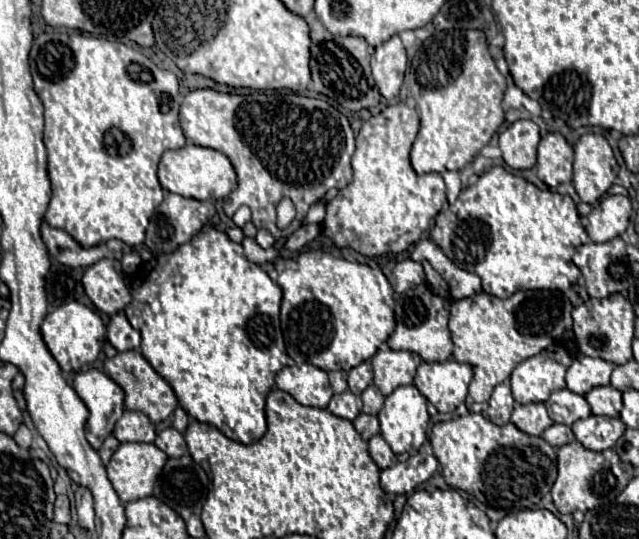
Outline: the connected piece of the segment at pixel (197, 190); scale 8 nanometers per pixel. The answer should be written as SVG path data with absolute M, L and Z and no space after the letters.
M184 145L180 149L164 151L158 167L158 179L166 191L178 193L182 197L192 197L198 201L224 199L236 187L236 173L230 159L220 151L198 145Z

